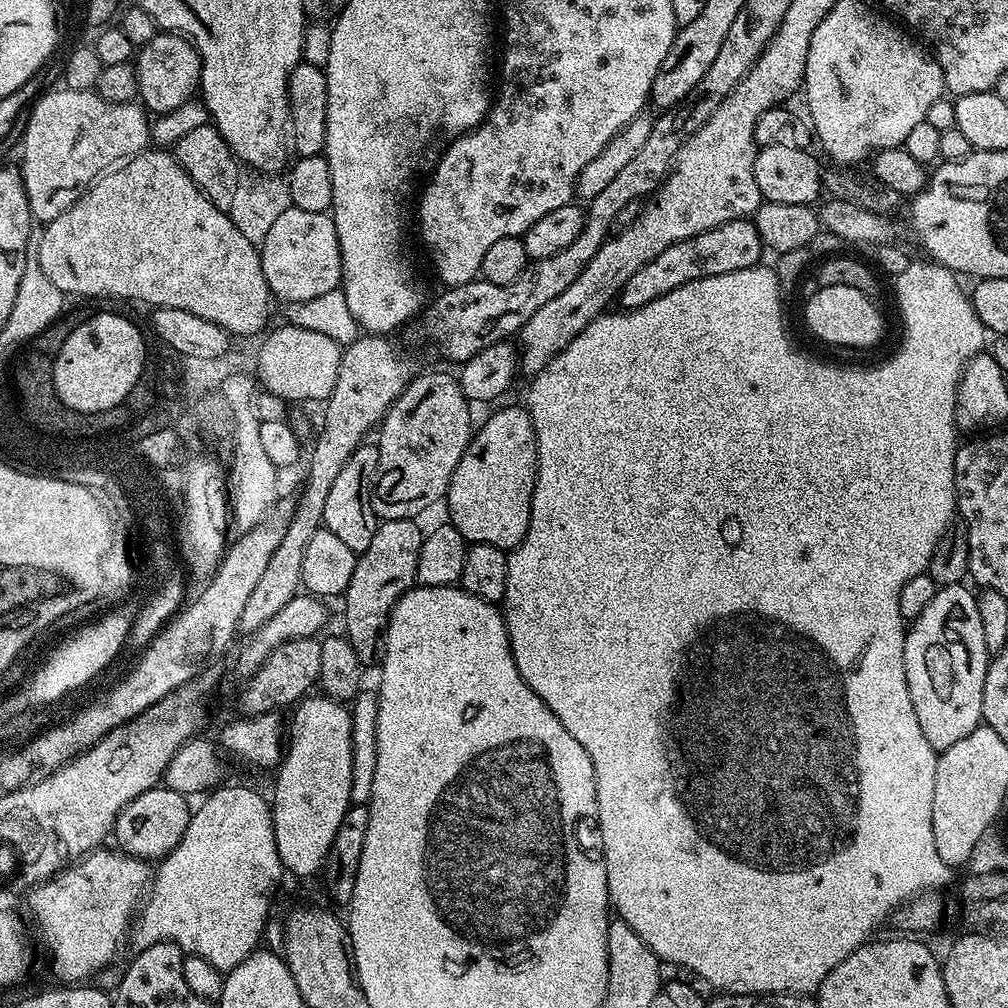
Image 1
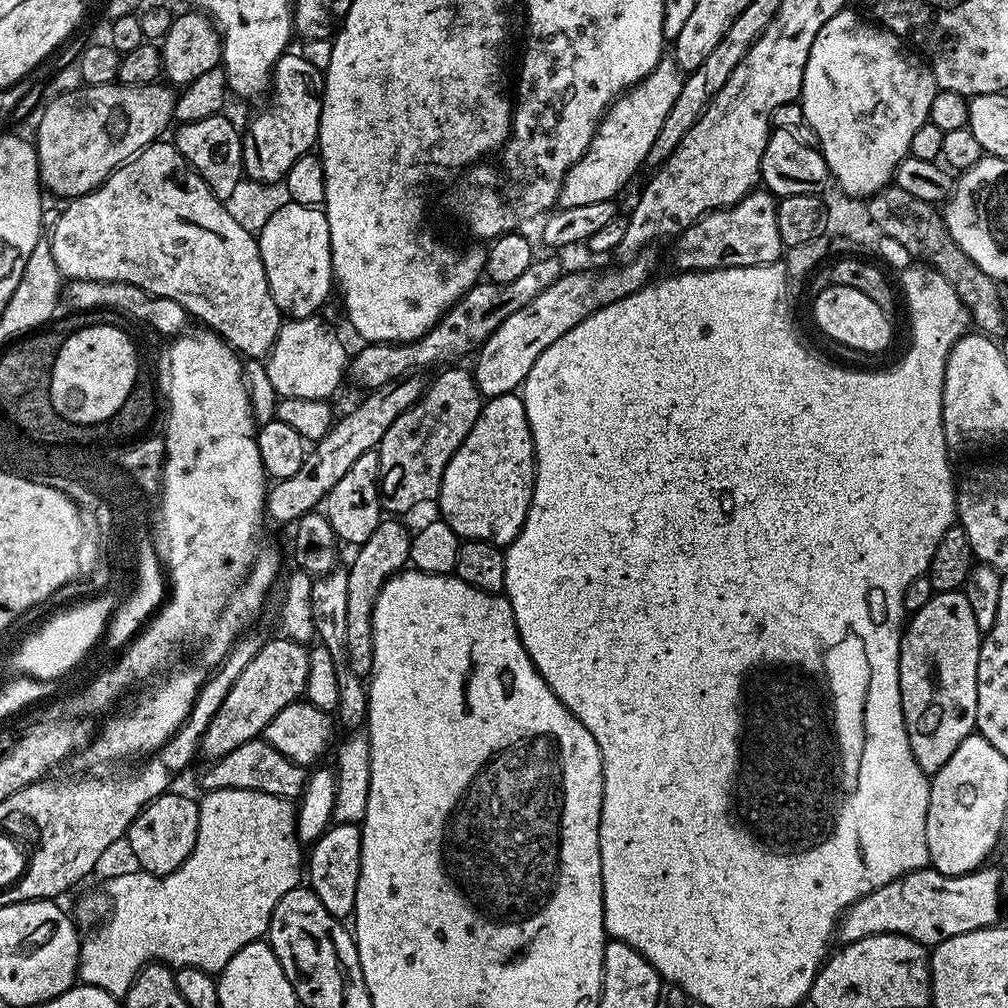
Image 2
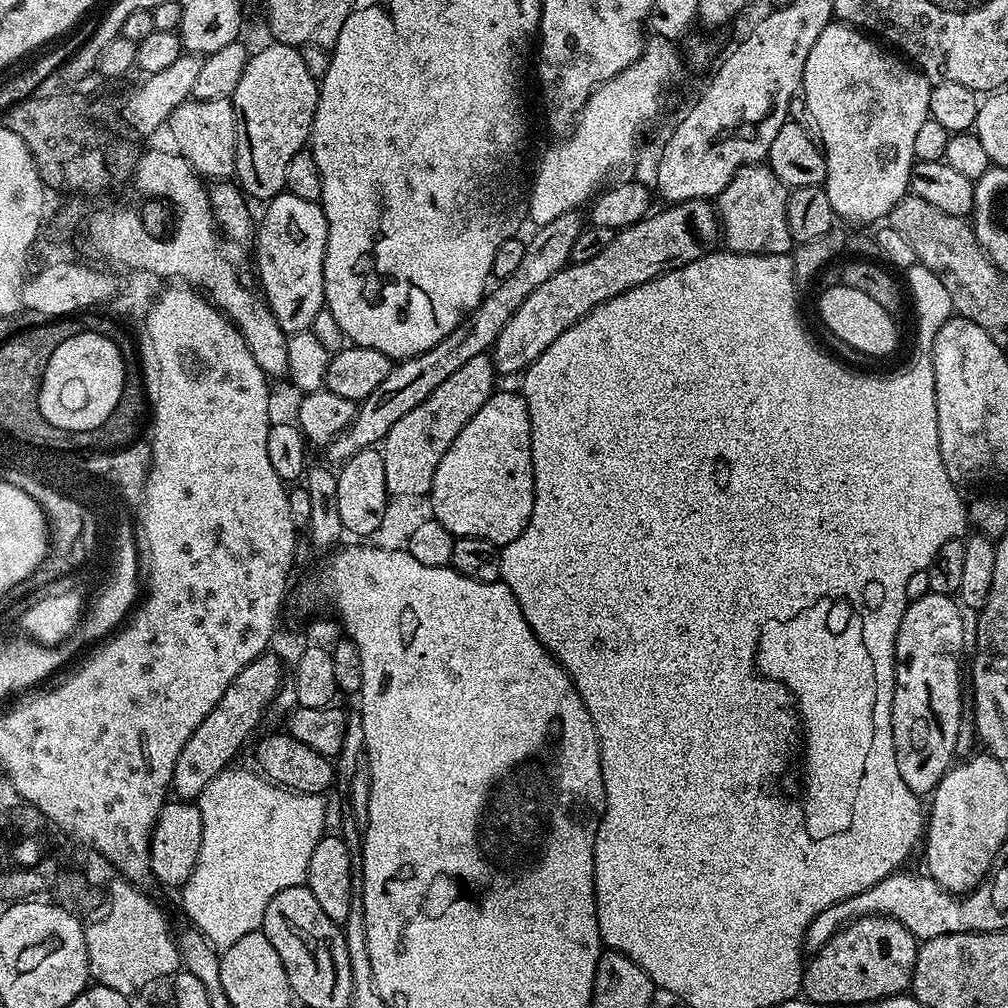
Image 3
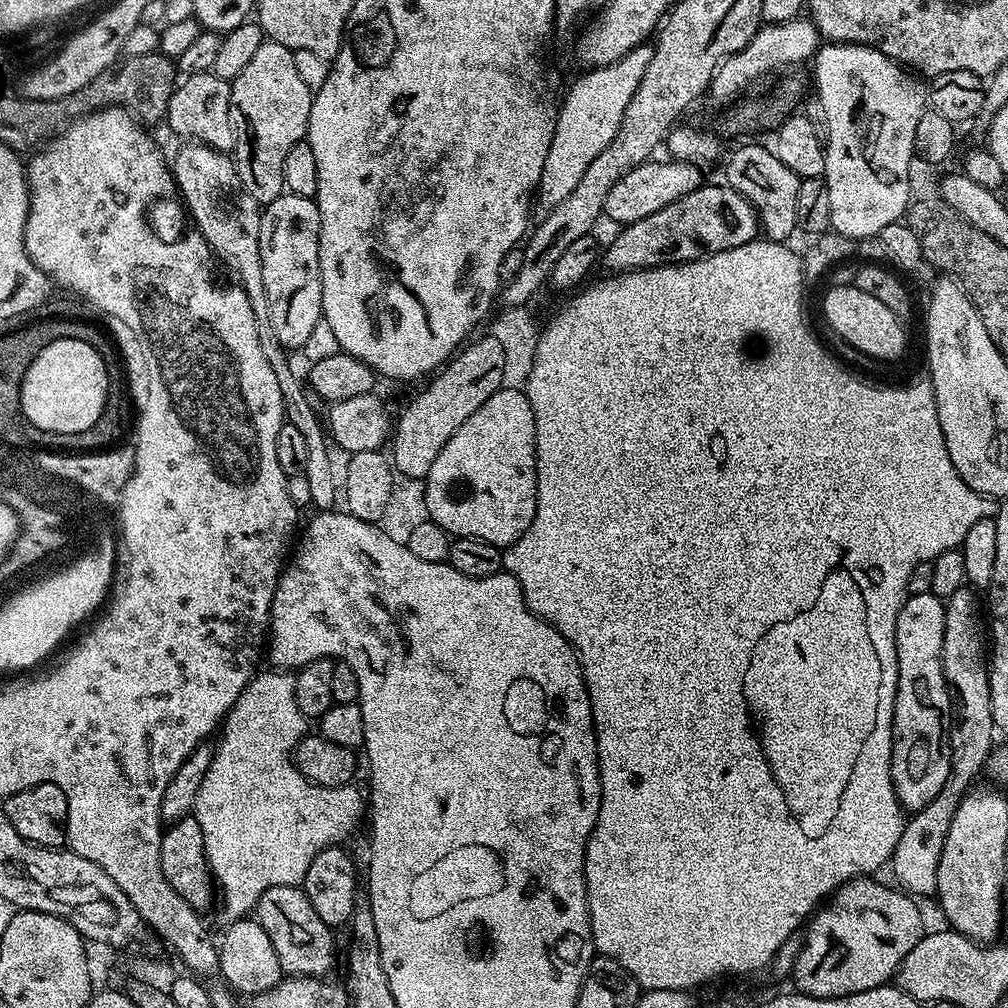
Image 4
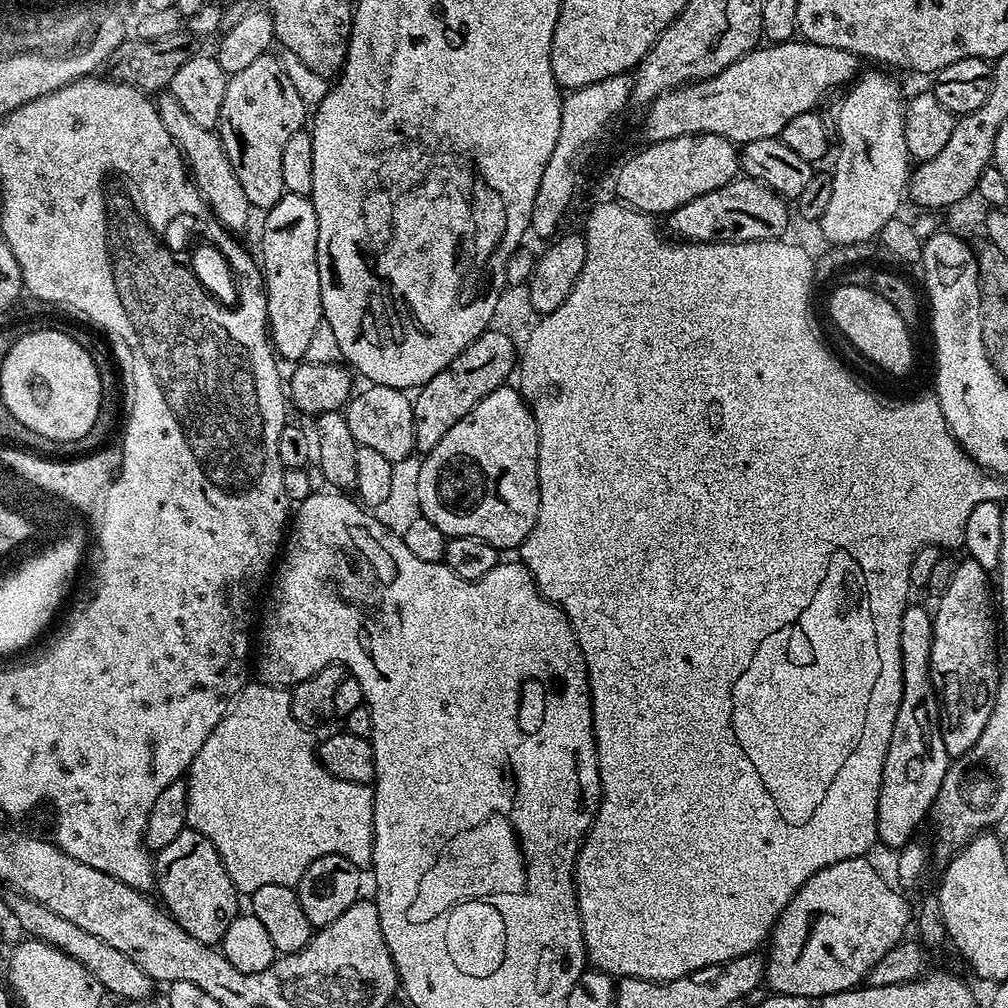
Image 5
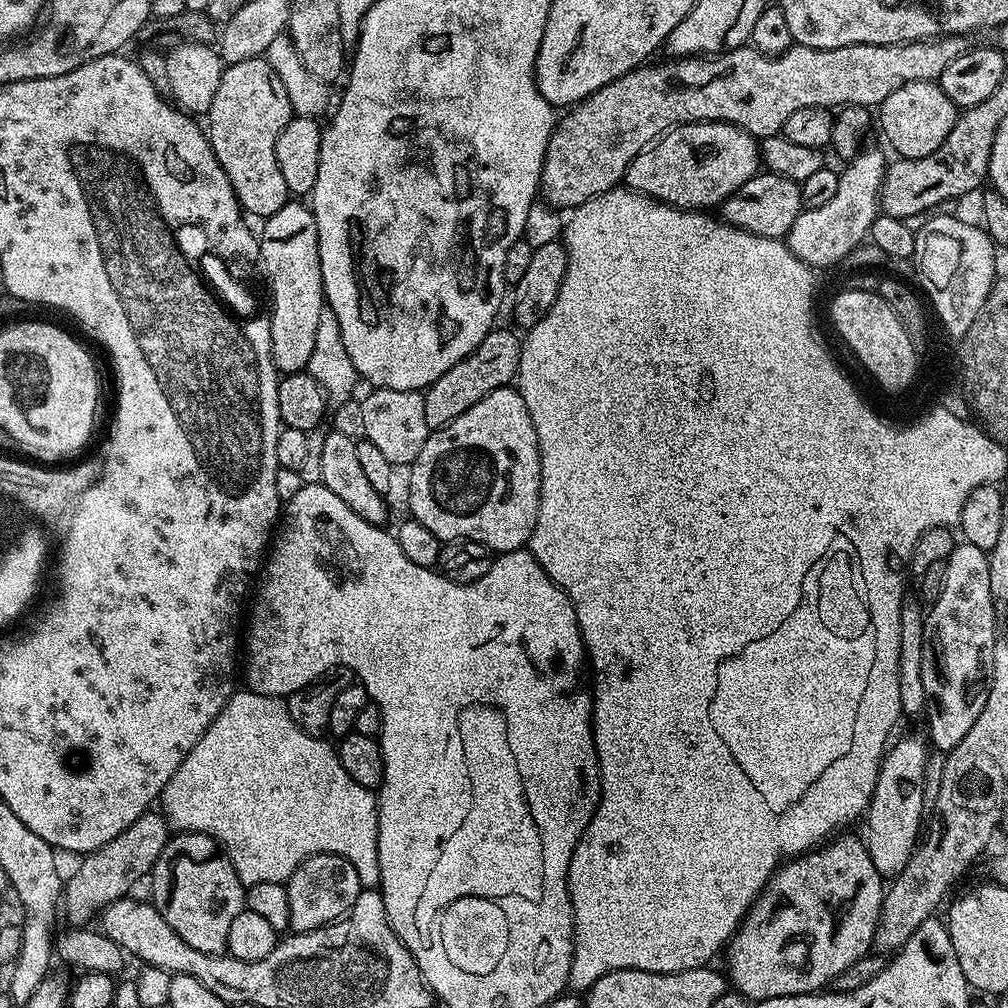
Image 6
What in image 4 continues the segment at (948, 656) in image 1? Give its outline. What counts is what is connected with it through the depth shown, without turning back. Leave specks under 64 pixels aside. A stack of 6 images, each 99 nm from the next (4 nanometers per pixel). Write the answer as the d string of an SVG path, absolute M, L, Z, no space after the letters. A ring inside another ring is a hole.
M934 593L911 594L898 610L896 623L896 657L898 658L898 682L896 701L892 715L892 785L905 813L911 814L925 808L948 781L952 761L948 754L946 713L950 708L948 684L942 674L942 634L946 630L945 601Z

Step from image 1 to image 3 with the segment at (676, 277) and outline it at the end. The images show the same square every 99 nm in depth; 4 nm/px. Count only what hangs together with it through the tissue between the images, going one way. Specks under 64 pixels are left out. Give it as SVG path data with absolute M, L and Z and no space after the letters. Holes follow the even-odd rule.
M767 163L747 164L730 178L726 190L715 197L714 209L718 228L724 234L723 247L729 252L751 256L788 256L794 241L786 222L789 189L778 179Z

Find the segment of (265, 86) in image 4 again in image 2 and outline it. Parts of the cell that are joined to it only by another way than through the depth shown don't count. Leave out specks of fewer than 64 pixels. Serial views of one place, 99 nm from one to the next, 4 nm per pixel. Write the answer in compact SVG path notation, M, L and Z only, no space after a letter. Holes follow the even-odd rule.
M295 51L278 58L272 68L268 105L248 124L243 133L244 174L260 183L278 183L298 162L309 155L320 139L320 115L324 97L324 73Z

